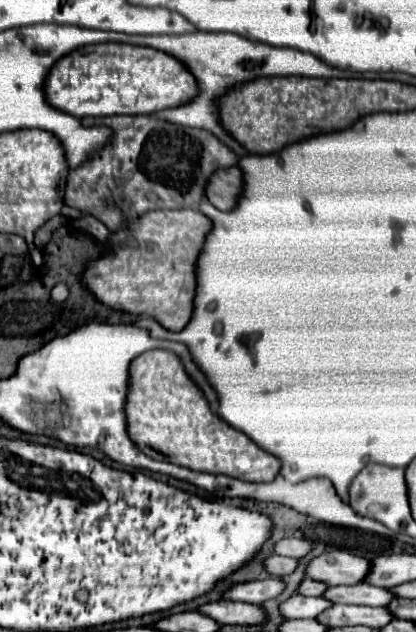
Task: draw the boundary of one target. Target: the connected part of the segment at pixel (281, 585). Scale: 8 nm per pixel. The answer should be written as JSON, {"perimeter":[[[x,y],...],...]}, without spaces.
{"perimeter":[[[264,579],[264,581],[250,581],[250,583],[242,583],[232,587],[224,599],[232,599],[232,601],[244,601],[244,603],[264,603],[268,599],[274,599],[278,595],[282,595],[282,591],[286,589],[286,583],[282,579]]]}

